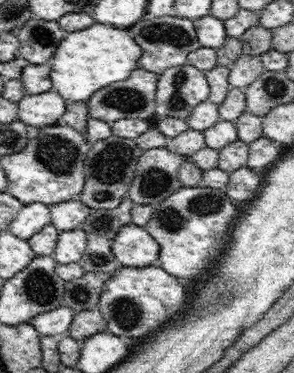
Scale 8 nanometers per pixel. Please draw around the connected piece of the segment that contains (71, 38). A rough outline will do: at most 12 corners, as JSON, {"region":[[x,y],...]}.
{"region":[[128,29],[66,33],[49,72],[62,98],[88,102],[143,54]]}

